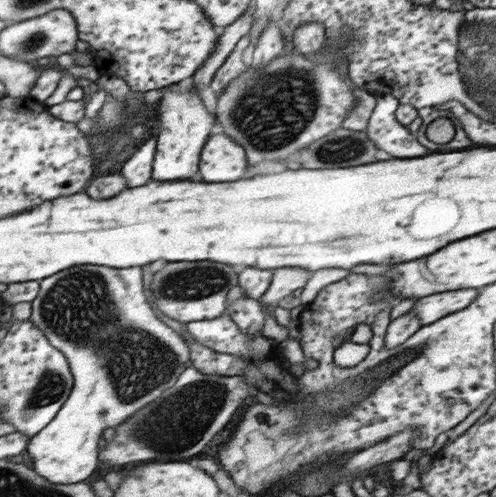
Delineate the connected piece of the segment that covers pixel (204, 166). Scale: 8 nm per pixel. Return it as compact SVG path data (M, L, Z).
M224 132L213 135L206 144L201 162L201 180L210 183L237 182L250 170L248 151Z

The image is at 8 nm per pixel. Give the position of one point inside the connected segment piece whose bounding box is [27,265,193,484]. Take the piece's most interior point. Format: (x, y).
(124, 357)

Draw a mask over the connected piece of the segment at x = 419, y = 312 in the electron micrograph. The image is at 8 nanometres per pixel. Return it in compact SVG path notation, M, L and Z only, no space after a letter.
M454 290L454 292L430 294L430 298L417 299L411 310L422 322L422 326L426 326L468 307L476 296L478 290Z

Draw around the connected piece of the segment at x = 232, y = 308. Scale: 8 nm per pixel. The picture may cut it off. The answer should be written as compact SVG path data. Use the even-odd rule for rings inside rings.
M245 295L230 303L228 312L242 327L244 333L260 336L259 332L266 326L266 314L262 306L260 300Z

